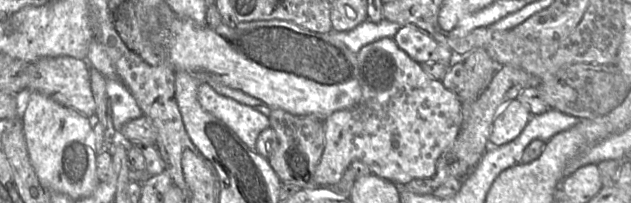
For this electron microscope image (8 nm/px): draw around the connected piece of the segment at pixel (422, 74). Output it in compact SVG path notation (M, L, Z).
M382 38L363 46L357 52L362 97L353 107L336 111L324 121L325 147L315 171L320 187L333 187L340 181L353 161L361 161L372 175L405 186L413 180L433 176L442 153L461 131L462 103L457 93L446 88L441 80L432 78L403 51L392 38Z

